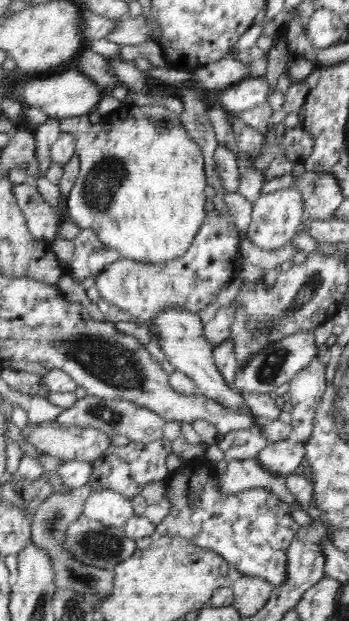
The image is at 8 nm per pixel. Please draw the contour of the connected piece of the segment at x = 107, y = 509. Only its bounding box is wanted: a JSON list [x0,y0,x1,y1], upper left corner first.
[84,489,145,527]

